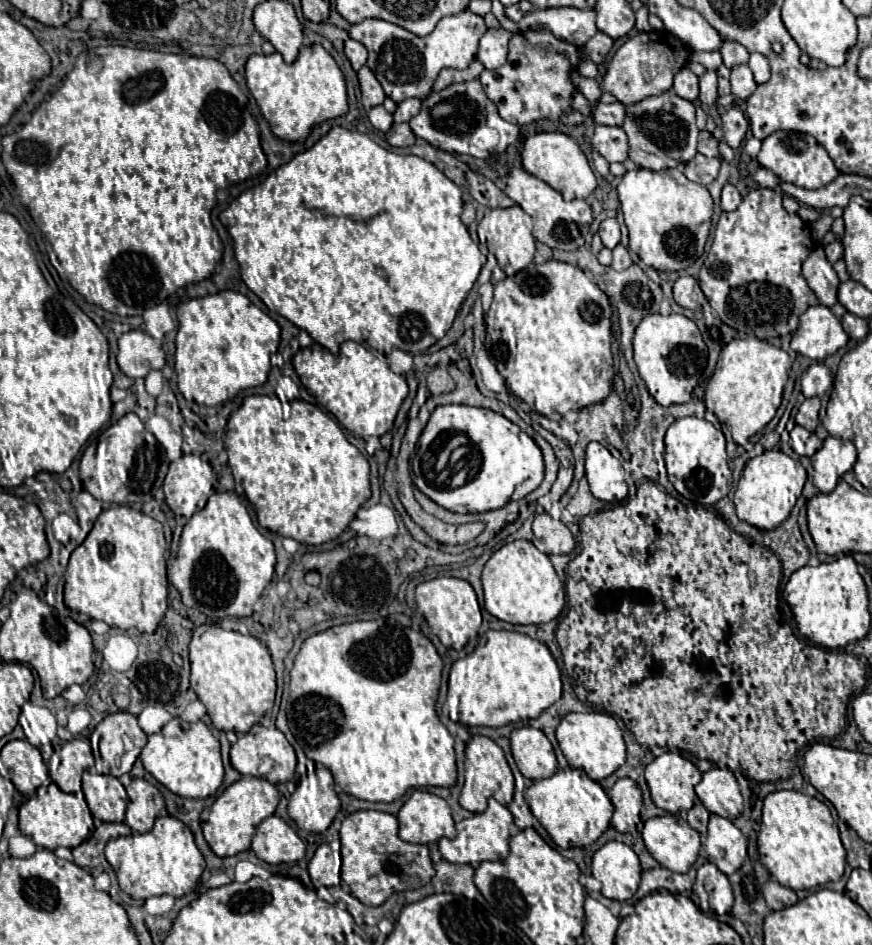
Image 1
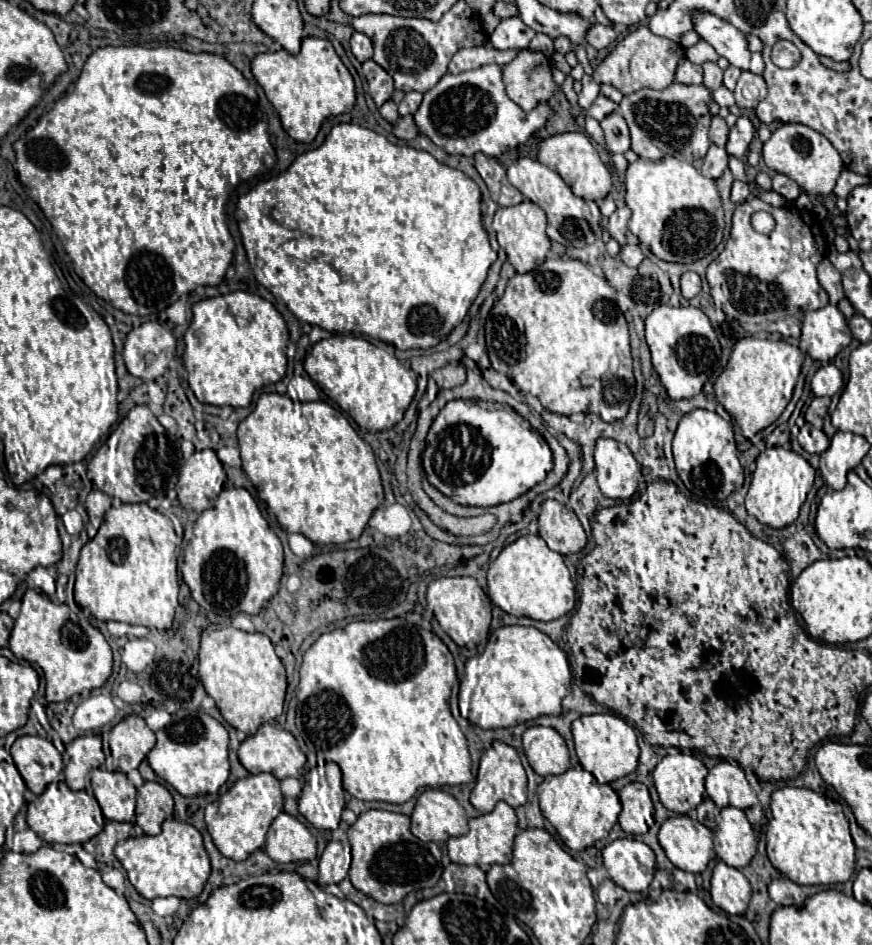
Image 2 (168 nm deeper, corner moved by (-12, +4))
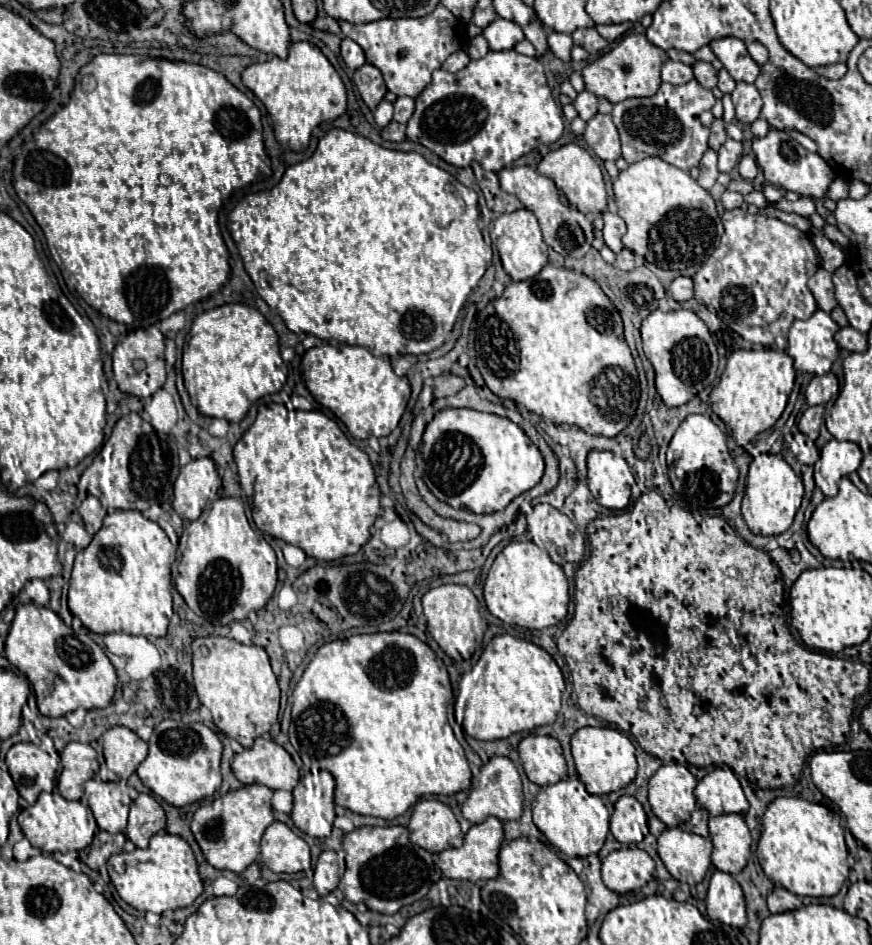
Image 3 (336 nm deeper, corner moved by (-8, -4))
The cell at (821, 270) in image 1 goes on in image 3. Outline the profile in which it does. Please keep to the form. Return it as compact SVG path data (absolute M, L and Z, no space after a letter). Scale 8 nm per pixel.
M818 268L816 274L808 280L808 288L816 298L816 304L824 312L832 312L832 308L838 304L834 298L834 284L832 284L832 274L826 272L824 268Z

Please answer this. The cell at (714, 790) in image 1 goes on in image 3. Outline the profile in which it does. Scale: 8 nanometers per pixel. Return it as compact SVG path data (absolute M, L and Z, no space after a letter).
M715 767L698 782L694 796L698 804L712 816L732 812L744 814L748 810L748 800L742 792L742 786L730 768Z

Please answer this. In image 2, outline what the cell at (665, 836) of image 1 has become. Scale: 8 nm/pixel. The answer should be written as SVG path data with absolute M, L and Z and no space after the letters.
M688 816L668 818L658 832L658 840L670 862L692 874L704 872L716 856L712 830Z

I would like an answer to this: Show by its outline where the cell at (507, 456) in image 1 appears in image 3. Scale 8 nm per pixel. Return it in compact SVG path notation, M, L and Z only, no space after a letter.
M446 408L434 414L422 438L422 478L430 492L452 508L490 514L534 488L544 472L540 450L512 420L470 408Z

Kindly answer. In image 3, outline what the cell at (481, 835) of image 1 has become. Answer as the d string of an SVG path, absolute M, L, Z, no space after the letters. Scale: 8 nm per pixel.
M488 816L484 822L474 824L466 836L464 836L464 844L460 848L450 848L438 854L440 862L440 870L446 878L452 880L468 880L468 882L478 882L478 880L492 880L494 876L498 876L498 850L500 844L504 840L504 828L502 822L494 816Z

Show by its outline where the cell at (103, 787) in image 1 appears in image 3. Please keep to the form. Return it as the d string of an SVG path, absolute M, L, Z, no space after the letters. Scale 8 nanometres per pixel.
M92 778L86 782L88 806L100 826L106 832L124 832L128 822L130 796L122 792L118 782L102 782Z

